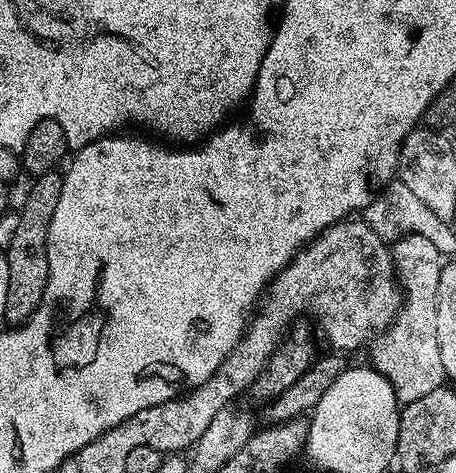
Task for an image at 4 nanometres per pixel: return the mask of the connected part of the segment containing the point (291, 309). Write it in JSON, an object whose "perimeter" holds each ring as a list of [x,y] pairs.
{"perimeter":[[[364,219],[337,221],[331,227],[323,230],[315,240],[310,241],[304,249],[298,249],[289,266],[269,282],[267,296],[260,302],[256,312],[252,314],[244,337],[246,337],[247,343],[255,343],[257,369],[261,373],[265,370],[265,364],[268,363],[273,352],[282,344],[283,338],[286,336],[286,334],[284,335],[285,328],[301,312],[317,317],[326,339],[334,345],[330,346],[334,350],[345,351],[341,349],[357,349],[365,340],[368,342],[374,334],[384,333],[396,319],[397,310],[400,309],[402,300],[403,293],[395,276],[393,255],[387,241],[377,235]]]}

